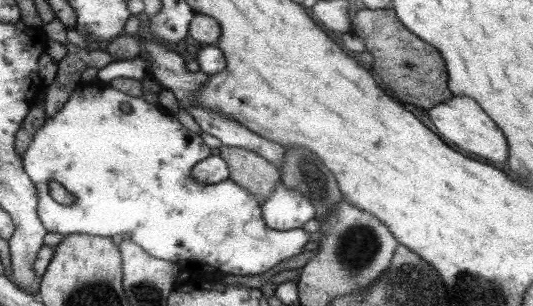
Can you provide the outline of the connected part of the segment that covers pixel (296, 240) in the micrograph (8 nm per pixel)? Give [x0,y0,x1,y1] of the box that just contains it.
[22,83,312,276]

